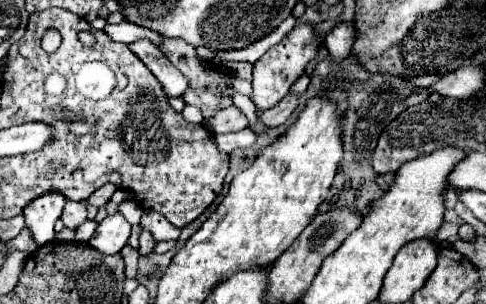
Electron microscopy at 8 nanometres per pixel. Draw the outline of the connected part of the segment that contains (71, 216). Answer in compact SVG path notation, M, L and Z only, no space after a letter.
M68 201L64 205L64 211L62 211L60 219L62 219L64 227L78 229L78 225L86 221L86 203L72 203L72 201Z

